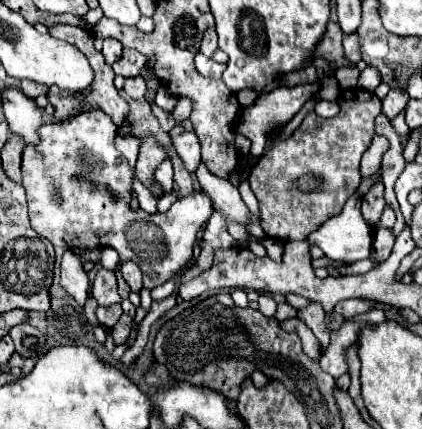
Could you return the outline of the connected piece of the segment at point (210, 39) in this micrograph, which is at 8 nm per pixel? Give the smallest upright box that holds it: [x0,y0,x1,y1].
[200,29,218,57]

